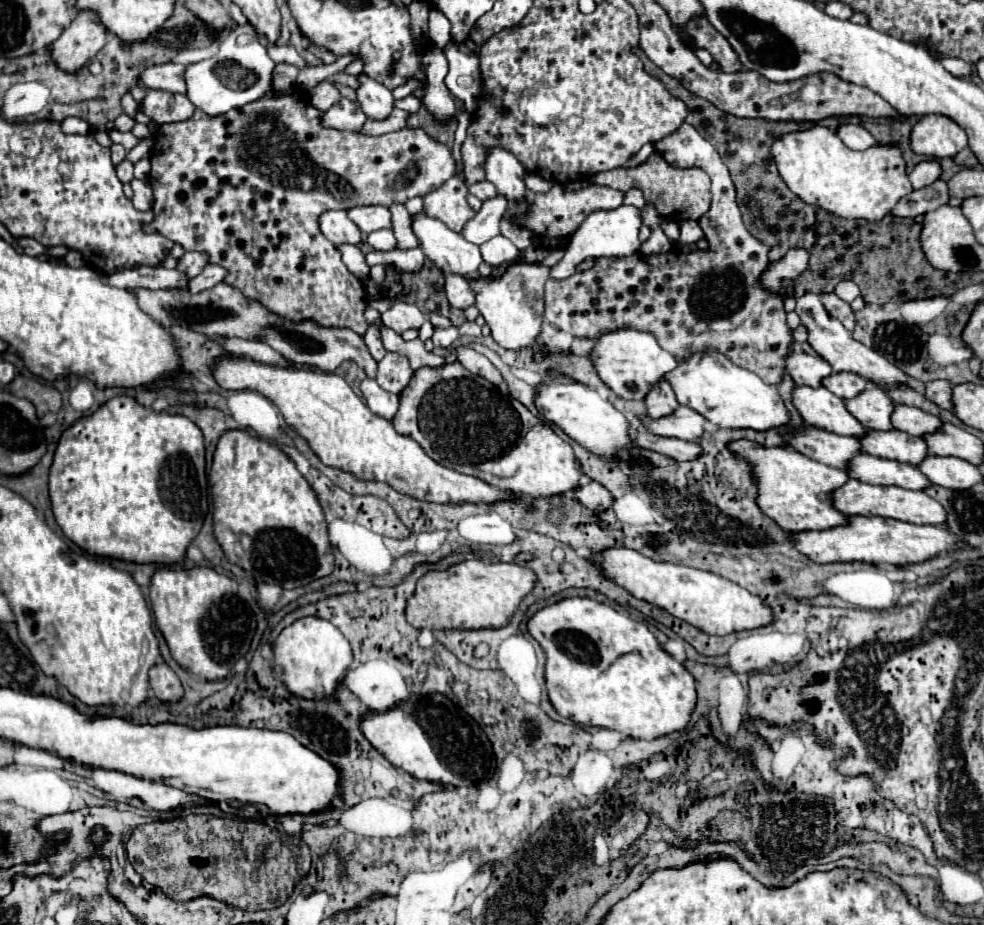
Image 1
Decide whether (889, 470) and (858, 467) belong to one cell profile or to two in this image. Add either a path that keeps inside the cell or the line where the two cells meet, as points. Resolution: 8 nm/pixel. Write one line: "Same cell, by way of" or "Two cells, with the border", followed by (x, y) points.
Same cell, by way of (873, 468)

